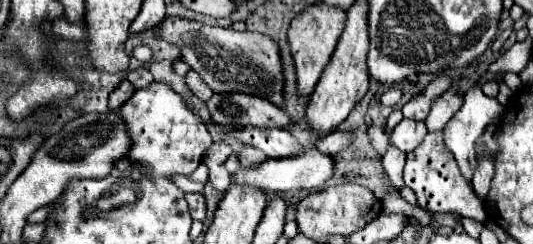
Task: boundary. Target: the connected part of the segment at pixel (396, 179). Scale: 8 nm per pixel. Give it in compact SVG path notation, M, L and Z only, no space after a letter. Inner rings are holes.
M391 141L386 154L383 156L382 164L387 172L392 184L400 191L405 183L403 179L403 170L406 162L406 154L396 148Z

